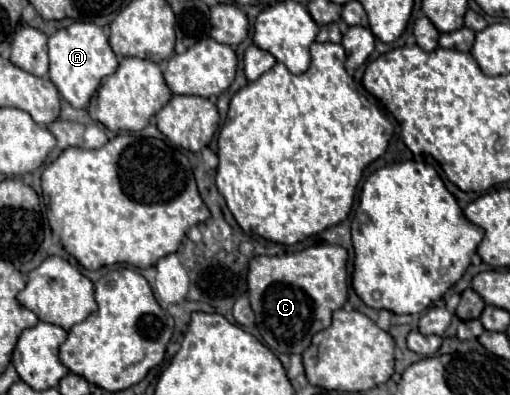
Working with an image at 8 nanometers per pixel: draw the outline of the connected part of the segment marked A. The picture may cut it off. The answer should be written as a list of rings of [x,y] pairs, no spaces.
[[[73,22],[67,28],[57,30],[47,40],[49,52],[49,80],[57,86],[59,94],[73,106],[85,108],[105,76],[117,70],[117,58],[109,46],[109,40],[101,26],[93,22]]]

